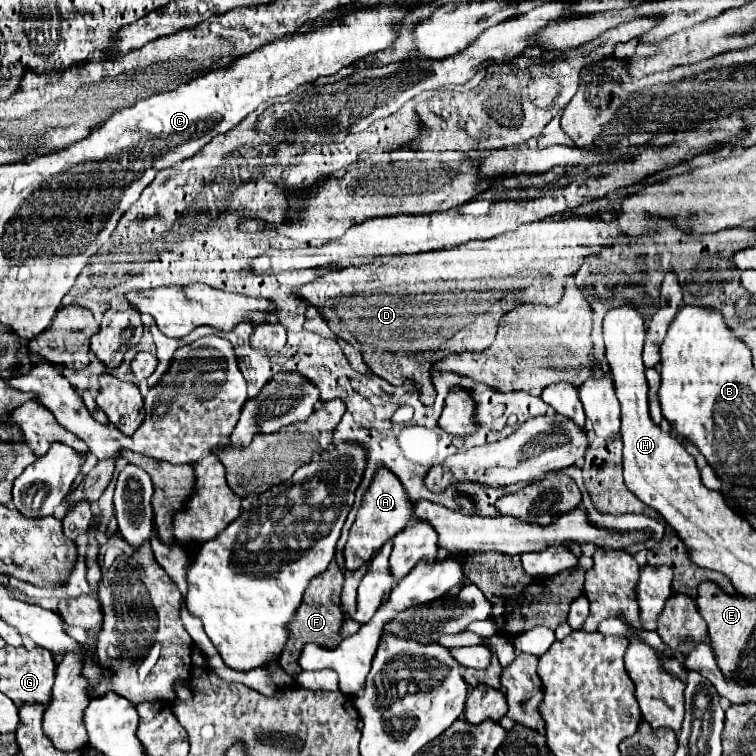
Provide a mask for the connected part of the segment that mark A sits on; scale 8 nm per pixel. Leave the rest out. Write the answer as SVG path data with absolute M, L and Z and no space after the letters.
M377 467L373 473L373 481L369 489L363 493L361 507L357 511L357 517L353 521L353 527L349 531L347 545L343 549L345 555L345 567L347 569L359 569L365 561L369 561L395 533L405 529L409 521L413 519L413 503L411 497L407 495L403 483L399 477L395 477L393 471L387 467Z

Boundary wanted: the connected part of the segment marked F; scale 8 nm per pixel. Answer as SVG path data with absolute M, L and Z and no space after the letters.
M333 561L321 575L315 575L311 581L309 581L309 587L305 591L305 597L303 597L303 603L299 605L299 609L293 613L293 619L287 623L287 645L281 653L281 667L291 675L295 677L299 673L299 665L297 665L297 659L299 659L299 653L303 649L305 643L315 643L315 645L321 645L321 647L335 647L341 643L341 637L339 637L339 627L343 623L343 617L339 613L339 609L335 609L335 601L339 601L339 593L341 593L341 585L343 585L343 571L337 567L337 563Z

